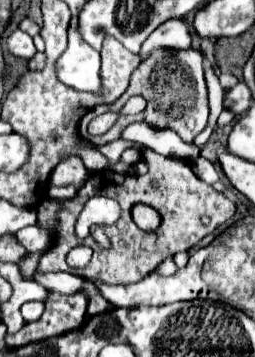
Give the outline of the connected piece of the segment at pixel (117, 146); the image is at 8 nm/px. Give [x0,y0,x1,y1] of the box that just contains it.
[90,140,132,164]

